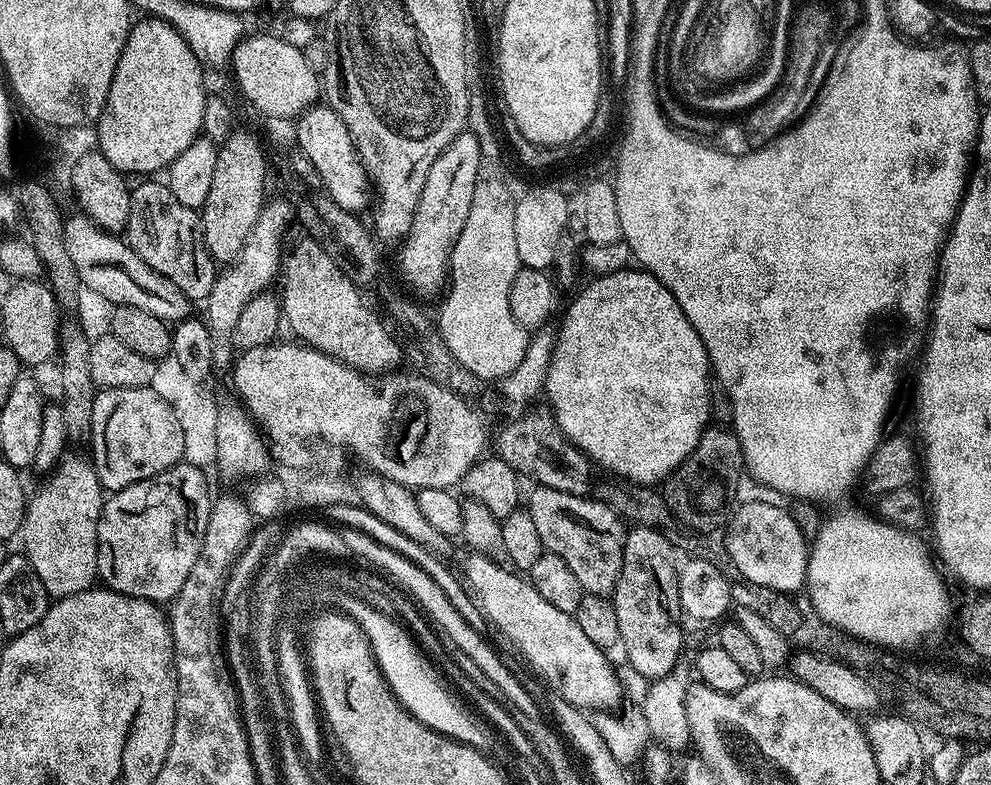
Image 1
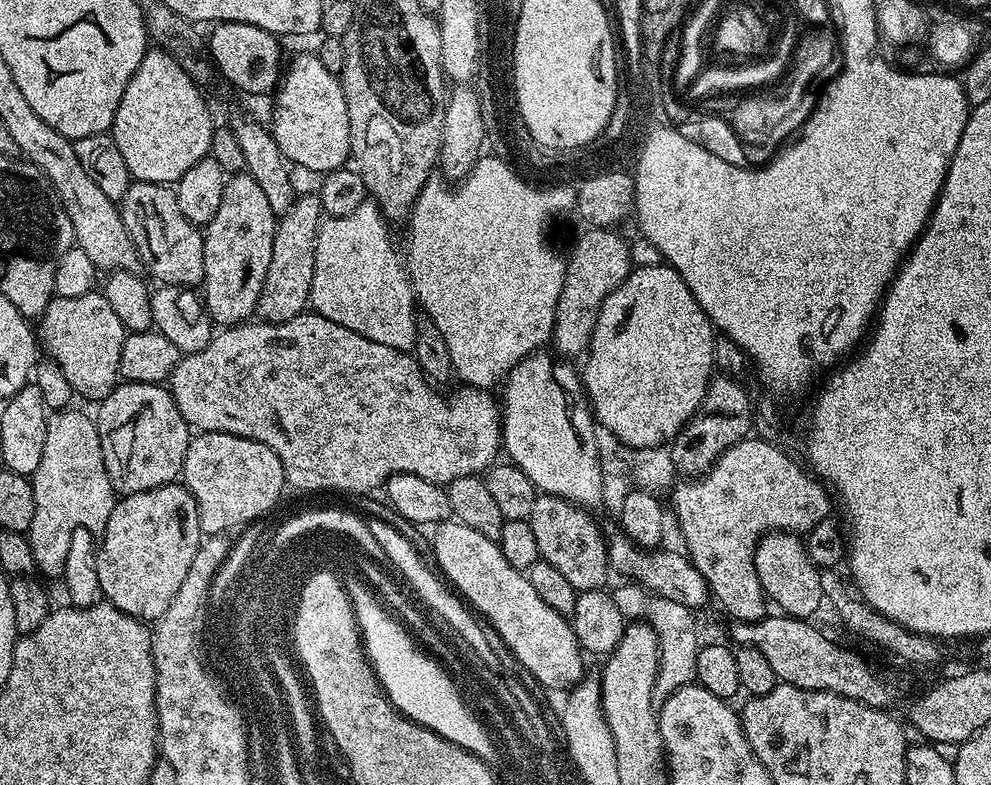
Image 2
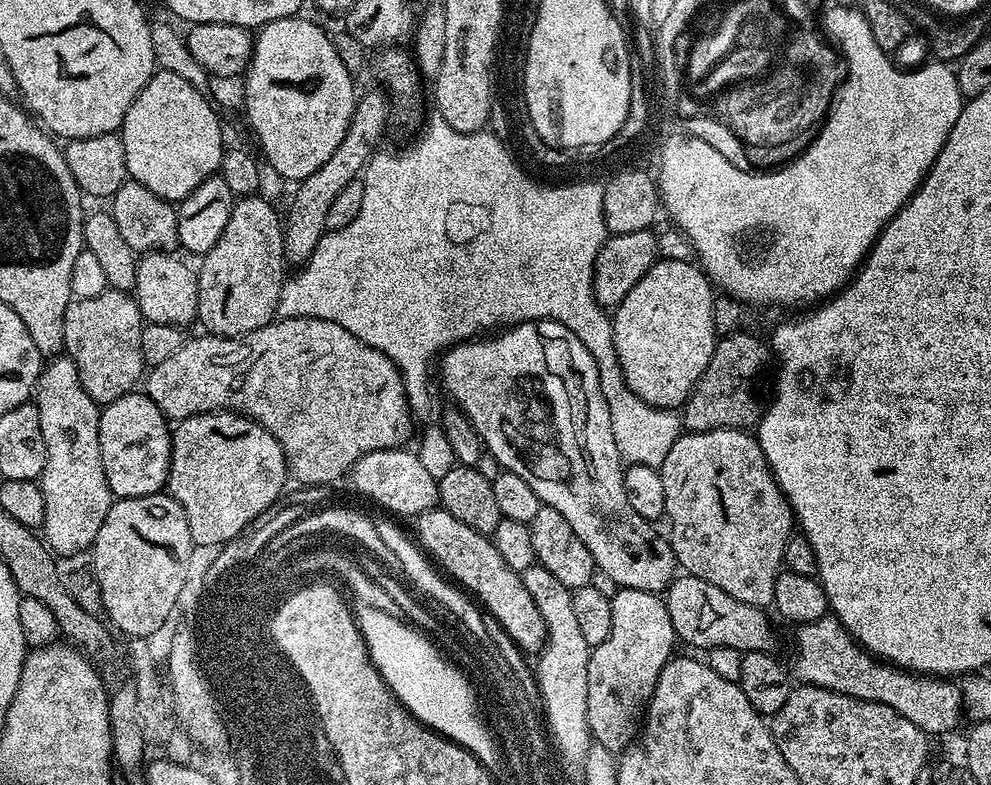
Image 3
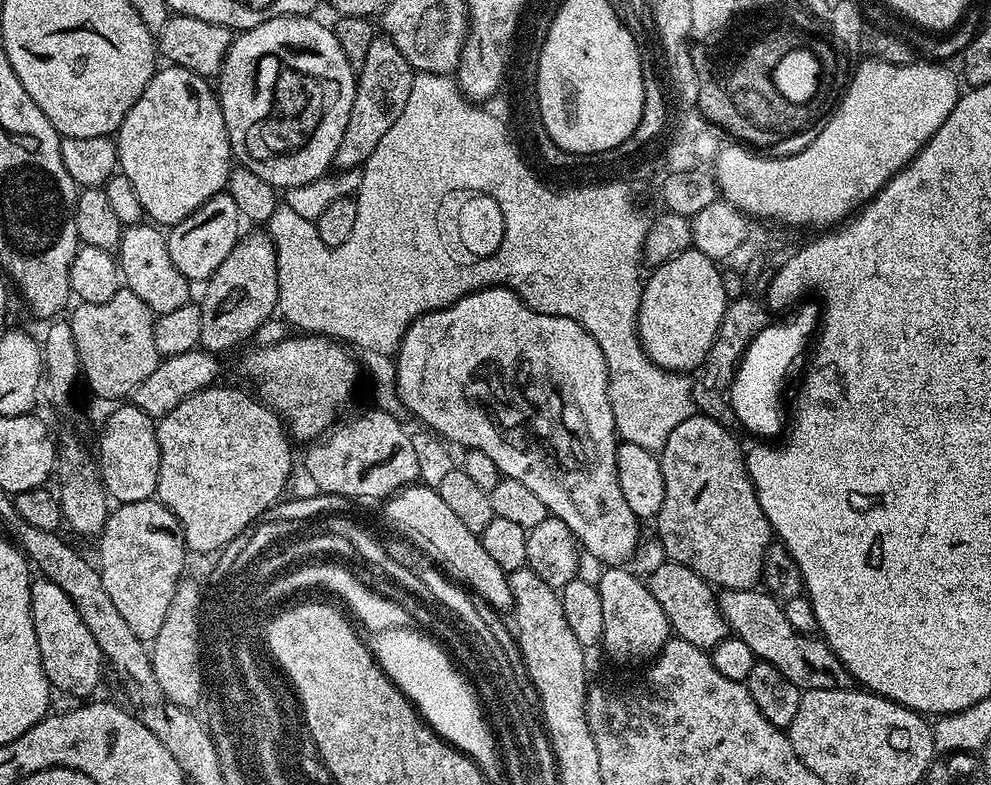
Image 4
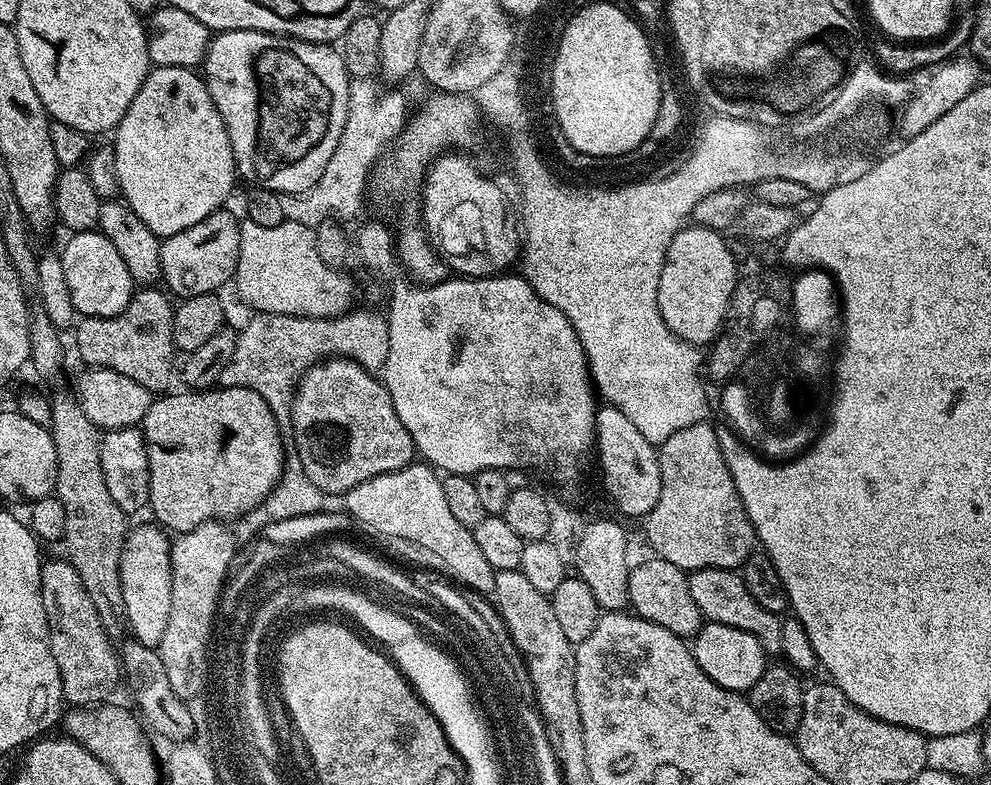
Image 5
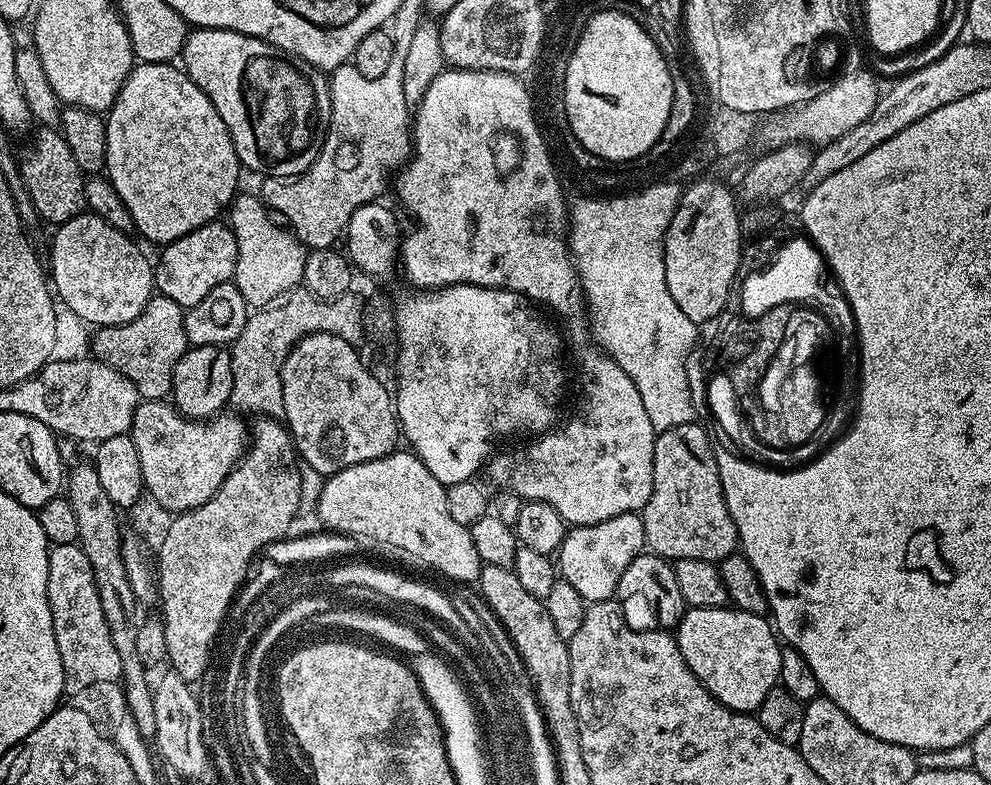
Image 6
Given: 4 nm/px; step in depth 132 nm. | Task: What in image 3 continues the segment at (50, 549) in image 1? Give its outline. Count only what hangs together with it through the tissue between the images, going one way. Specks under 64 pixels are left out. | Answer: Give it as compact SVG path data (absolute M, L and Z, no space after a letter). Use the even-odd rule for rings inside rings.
M66 354L51 357L41 367L34 403L46 442L46 466L38 481L44 503L42 539L60 558L87 553L114 503L102 466L101 409L86 394L78 378L78 366Z

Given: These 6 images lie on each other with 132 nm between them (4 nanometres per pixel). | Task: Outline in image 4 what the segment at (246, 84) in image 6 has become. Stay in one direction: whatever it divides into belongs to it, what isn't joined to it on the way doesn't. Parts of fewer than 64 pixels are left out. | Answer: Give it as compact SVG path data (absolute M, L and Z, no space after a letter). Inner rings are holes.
M275 16L258 26L243 29L233 39L218 73L218 99L233 157L277 190L314 182L333 167L338 142L342 142L342 134L346 134L350 106L354 106L356 97L357 73L350 62L346 62L335 31L322 21L312 19L316 18Z

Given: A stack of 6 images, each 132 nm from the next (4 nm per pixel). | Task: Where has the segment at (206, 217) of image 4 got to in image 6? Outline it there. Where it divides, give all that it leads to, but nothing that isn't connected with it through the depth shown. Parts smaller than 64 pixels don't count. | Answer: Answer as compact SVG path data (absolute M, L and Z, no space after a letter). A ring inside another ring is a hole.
M213 222L190 230L182 238L163 245L159 249L160 261L154 264L156 273L155 291L166 298L174 298L178 306L185 310L198 306L214 286L229 283L236 275L238 242L227 223Z

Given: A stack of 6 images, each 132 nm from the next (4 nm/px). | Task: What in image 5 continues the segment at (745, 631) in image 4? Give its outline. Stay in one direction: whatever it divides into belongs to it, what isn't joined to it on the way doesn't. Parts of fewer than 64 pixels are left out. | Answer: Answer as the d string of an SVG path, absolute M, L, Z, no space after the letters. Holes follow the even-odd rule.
M699 568L688 573L688 589L690 598L694 598L694 606L698 606L701 617L707 623L746 630L746 634L754 634L754 638L762 642L765 652L769 654L780 652L781 617L770 610L762 610L762 606L754 602L754 594L746 590L743 575L739 571L731 568Z

